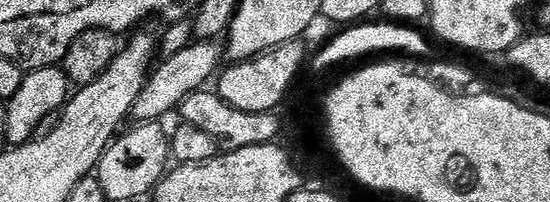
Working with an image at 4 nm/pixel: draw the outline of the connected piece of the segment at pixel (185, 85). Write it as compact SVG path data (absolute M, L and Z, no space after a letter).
M201 39L194 41L186 49L181 49L175 57L160 59L149 74L146 85L142 85L138 101L134 101L131 118L136 123L159 123L167 120L167 115L179 109L182 101L190 97L190 93L205 90L217 78L222 67L220 58L223 60L225 55L225 48L219 42Z

